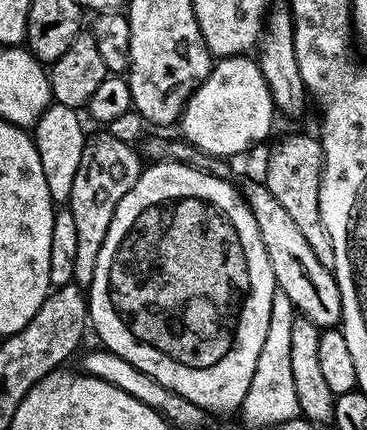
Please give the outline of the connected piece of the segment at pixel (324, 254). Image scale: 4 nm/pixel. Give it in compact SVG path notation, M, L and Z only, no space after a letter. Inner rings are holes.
M292 133L289 137L284 137L272 149L272 154L268 157L268 170L262 174L262 180L272 189L272 194L278 203L289 212L302 230L302 235L306 238L306 243L310 244L314 255L323 266L335 268L333 244L330 243L330 237L320 217L320 191L319 188L312 189L279 189L276 185L280 185L283 181L312 181L319 182L320 172L324 166L324 152L320 146L319 140L315 136L312 137L308 133Z

